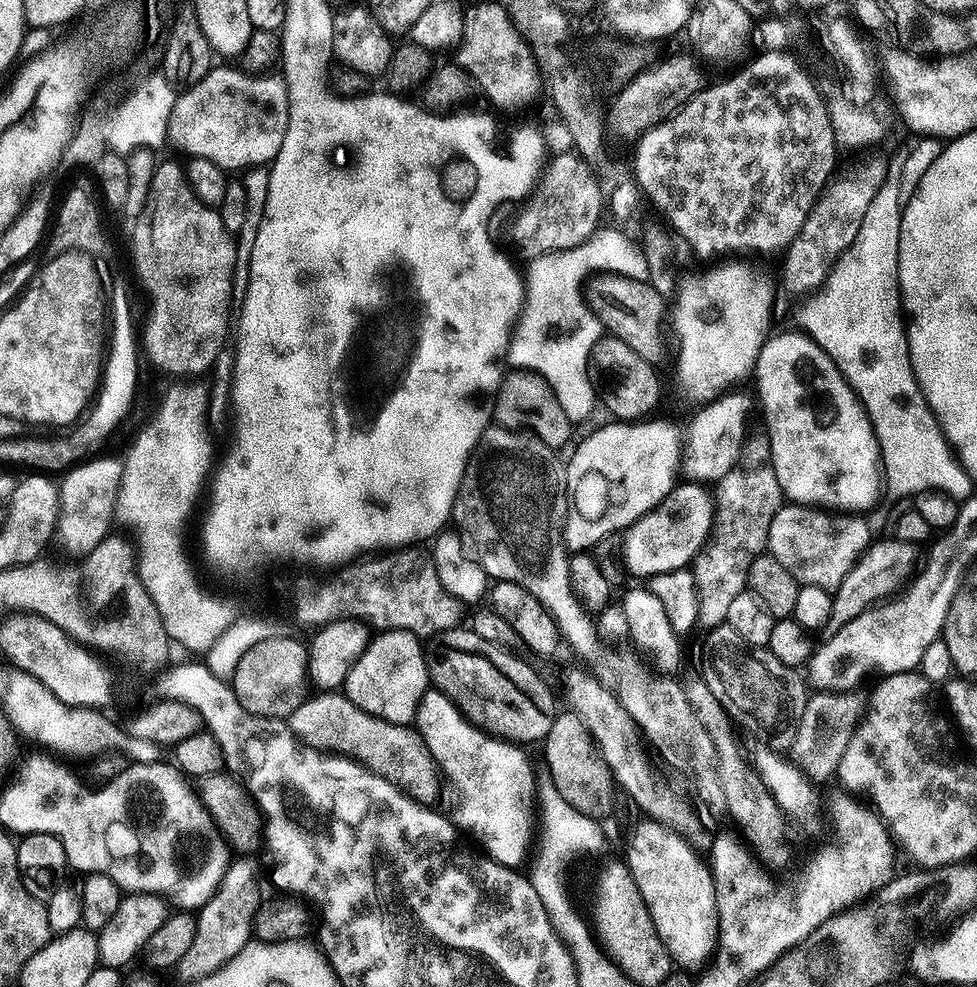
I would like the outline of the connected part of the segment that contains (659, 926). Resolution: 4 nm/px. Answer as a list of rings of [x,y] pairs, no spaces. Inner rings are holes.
[[[655,818],[642,820],[633,826],[628,836],[628,849],[623,857],[628,873],[634,878],[650,910],[658,938],[662,938],[673,961],[684,970],[703,969],[718,947],[718,910],[712,869],[700,861],[699,854],[683,835],[676,833],[675,827]]]

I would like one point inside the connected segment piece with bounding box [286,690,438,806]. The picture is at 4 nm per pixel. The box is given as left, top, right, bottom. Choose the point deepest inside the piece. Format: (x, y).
(330, 723)

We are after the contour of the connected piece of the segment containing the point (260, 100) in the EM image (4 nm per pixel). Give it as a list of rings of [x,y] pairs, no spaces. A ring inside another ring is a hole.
[[[236,66],[212,67],[202,82],[179,93],[167,139],[189,152],[189,157],[209,160],[225,170],[271,165],[288,129],[287,82],[283,75],[272,75],[253,74]]]

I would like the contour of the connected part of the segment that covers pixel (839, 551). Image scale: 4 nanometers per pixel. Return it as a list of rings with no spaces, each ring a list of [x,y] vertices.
[[[785,503],[770,522],[767,551],[801,584],[822,586],[834,593],[860,555],[867,550],[874,533],[860,514],[837,514],[806,504]]]

